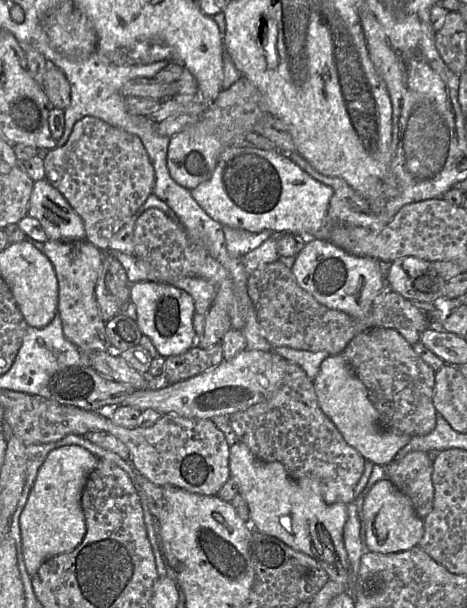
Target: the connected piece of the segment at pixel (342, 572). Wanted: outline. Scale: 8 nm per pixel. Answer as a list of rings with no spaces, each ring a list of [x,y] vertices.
[[[241,441],[230,448],[229,466],[230,477],[236,481],[239,493],[248,504],[253,530],[275,537],[312,557],[327,572],[329,579],[348,588],[350,564],[343,542],[347,505],[327,504],[315,477],[294,479],[281,462],[258,459]]]

